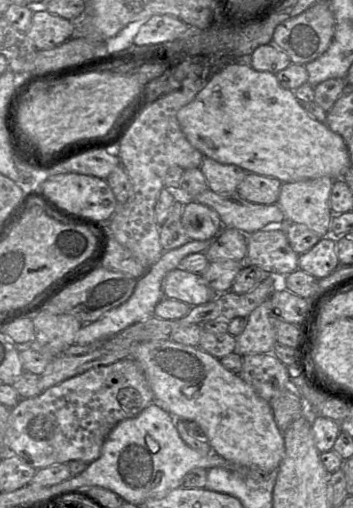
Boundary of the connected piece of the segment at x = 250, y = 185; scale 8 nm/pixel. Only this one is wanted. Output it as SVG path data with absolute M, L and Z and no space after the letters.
M247 173L237 188L237 193L245 200L272 205L277 204L282 182L276 178Z

